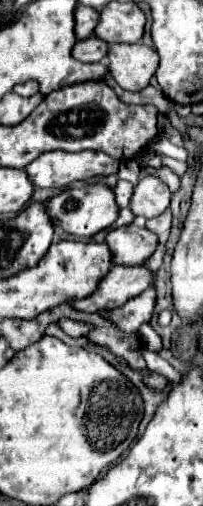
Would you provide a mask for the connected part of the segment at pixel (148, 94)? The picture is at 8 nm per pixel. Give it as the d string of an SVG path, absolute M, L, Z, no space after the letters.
M106 75L106 85L110 85L114 91L116 91L116 95L124 101L124 103L150 103L150 105L154 105L158 111L162 111L162 113L166 113L166 109L170 109L172 107L172 103L164 97L164 93L160 91L160 89L154 89L152 85L148 85L146 89L142 89L142 91L136 91L136 93L130 93L130 91L124 91L114 79L110 79L108 75Z

